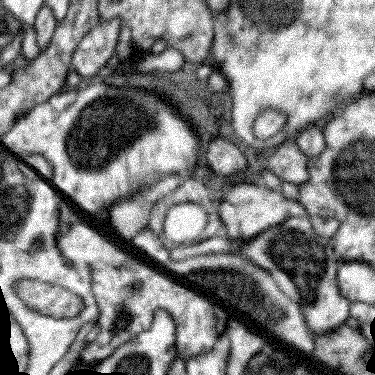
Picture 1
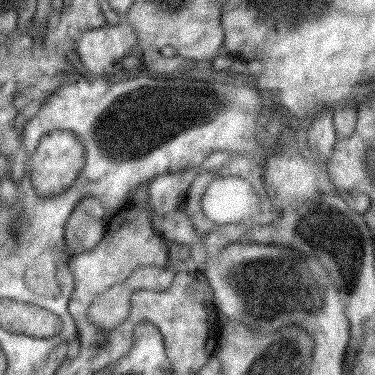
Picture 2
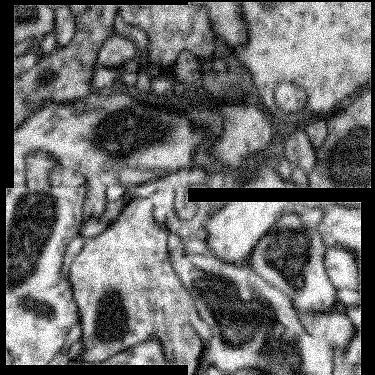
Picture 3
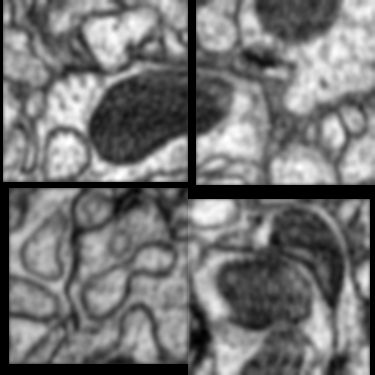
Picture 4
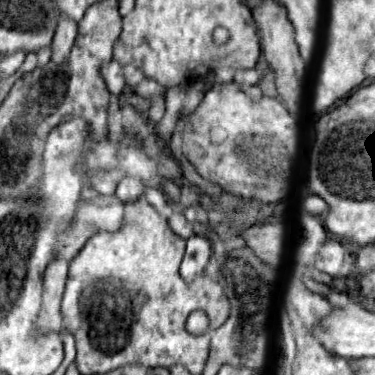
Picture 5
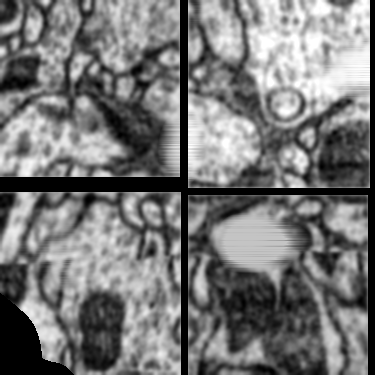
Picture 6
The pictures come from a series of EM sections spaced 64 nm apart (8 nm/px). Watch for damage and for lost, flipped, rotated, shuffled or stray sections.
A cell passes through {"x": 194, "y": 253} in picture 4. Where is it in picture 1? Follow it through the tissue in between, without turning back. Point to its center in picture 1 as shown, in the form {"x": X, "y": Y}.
{"x": 301, "y": 261}

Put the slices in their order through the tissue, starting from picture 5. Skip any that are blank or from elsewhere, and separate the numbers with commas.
5, 6, 3, 1, 2, 4

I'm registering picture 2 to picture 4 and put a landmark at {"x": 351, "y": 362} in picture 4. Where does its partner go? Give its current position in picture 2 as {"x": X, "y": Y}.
{"x": 365, "y": 354}

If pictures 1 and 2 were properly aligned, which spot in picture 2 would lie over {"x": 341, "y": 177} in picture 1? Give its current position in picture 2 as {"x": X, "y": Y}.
{"x": 366, "y": 163}

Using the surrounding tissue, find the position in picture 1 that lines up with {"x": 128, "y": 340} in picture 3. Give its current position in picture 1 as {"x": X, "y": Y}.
{"x": 137, "y": 330}

